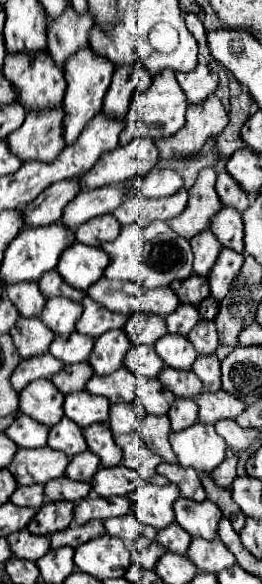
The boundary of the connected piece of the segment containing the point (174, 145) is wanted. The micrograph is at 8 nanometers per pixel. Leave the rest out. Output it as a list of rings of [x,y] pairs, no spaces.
[[[216,95],[206,97],[198,105],[188,105],[186,125],[164,139],[156,139],[162,159],[196,155],[202,151],[210,135],[218,135],[228,123],[228,113]]]

